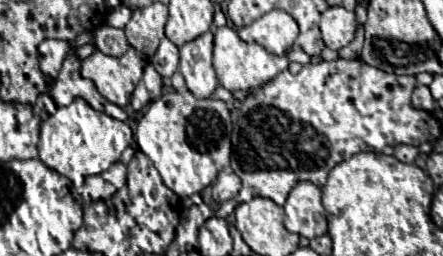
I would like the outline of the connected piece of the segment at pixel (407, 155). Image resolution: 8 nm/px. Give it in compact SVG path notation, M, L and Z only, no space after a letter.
M398 145L396 153L394 153L394 157L402 163L414 163L416 155L418 155L418 149L412 147L412 145Z

